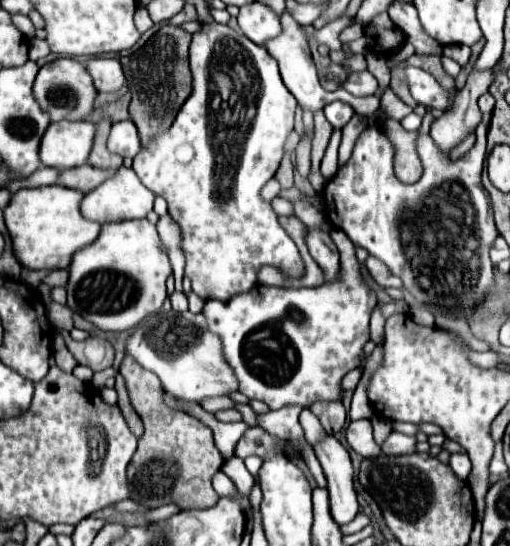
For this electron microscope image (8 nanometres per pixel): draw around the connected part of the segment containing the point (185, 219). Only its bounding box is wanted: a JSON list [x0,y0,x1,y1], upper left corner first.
[134,20,304,300]

